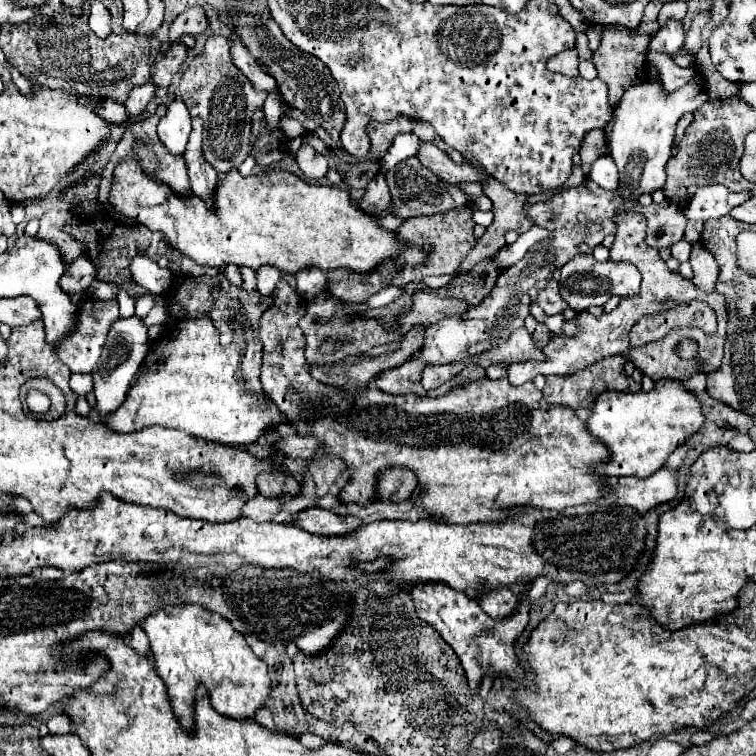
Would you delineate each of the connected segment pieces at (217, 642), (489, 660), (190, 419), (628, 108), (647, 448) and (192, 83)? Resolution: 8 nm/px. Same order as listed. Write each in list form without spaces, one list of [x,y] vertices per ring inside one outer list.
[[[165,605],[141,621],[149,637],[155,667],[167,685],[171,705],[185,729],[193,727],[193,697],[199,683],[207,687],[211,705],[227,717],[253,717],[269,697],[271,679],[267,663],[255,657],[245,637],[237,633],[227,619],[197,605]]]
[[[531,581],[519,587],[521,591],[517,593],[517,611],[513,611],[513,615],[509,615],[509,617],[505,617],[505,619],[491,619],[485,611],[481,611],[481,607],[479,607],[479,603],[477,603],[475,599],[467,597],[465,593],[457,593],[457,591],[453,591],[451,587],[445,587],[443,583],[411,583],[409,589],[415,593],[415,609],[417,609],[417,615],[419,615],[423,621],[431,623],[431,625],[441,633],[441,637],[453,647],[453,651],[457,653],[457,657],[459,657],[461,663],[463,663],[465,675],[467,675],[467,679],[469,679],[469,687],[475,689],[475,687],[479,685],[479,681],[481,681],[483,675],[507,675],[507,677],[521,677],[521,675],[523,675],[523,669],[519,667],[517,657],[515,657],[515,653],[513,653],[513,643],[515,643],[517,637],[523,633],[523,629],[525,629],[525,625],[527,625],[527,621],[529,621],[531,601],[529,601],[529,597],[527,597],[527,593],[525,593],[525,589],[527,589],[529,585],[531,585]]]
[[[209,315],[199,317],[199,319],[179,321],[179,335],[173,335],[169,339],[159,339],[157,343],[153,343],[149,351],[153,359],[149,361],[149,365],[143,365],[145,371],[135,377],[121,407],[117,407],[113,413],[103,417],[105,425],[117,433],[129,433],[129,431],[137,431],[149,425],[159,425],[159,427],[179,429],[197,439],[207,439],[221,445],[237,445],[237,443],[247,445],[247,443],[257,441],[257,437],[265,429],[285,423],[285,417],[279,413],[273,401],[269,401],[267,397],[255,399],[245,389],[245,383],[241,377],[241,363],[239,363],[243,351],[245,351],[245,329],[239,323],[233,325],[233,343],[229,343],[229,347],[221,347],[219,329],[215,327]]]
[[[645,81],[625,91],[621,103],[613,109],[611,121],[603,129],[609,155],[619,169],[617,191],[623,199],[639,199],[643,193],[653,193],[665,185],[665,165],[671,157],[677,119],[685,113],[693,113],[707,101],[707,95],[695,83],[667,93],[659,83]]]
[[[659,379],[653,391],[643,393],[601,393],[587,417],[589,433],[609,449],[609,459],[595,471],[607,477],[639,477],[645,479],[659,471],[665,459],[683,445],[703,425],[699,401],[675,379]]]
[[[219,35],[209,37],[203,51],[185,69],[175,91],[177,97],[185,99],[191,117],[199,115],[203,119],[203,153],[205,159],[219,171],[219,175],[229,169],[237,169],[249,155],[253,113],[257,109],[263,109],[263,101],[267,97],[265,91],[255,91],[249,79],[245,79],[241,71],[233,65],[229,53],[231,45],[233,39]]]

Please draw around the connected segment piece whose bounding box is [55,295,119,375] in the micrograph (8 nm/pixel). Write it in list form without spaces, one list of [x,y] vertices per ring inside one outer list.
[[[85,295],[79,303],[77,303],[77,323],[73,327],[73,331],[61,339],[61,343],[57,345],[55,349],[55,355],[57,359],[67,365],[71,369],[71,373],[89,373],[93,371],[93,367],[97,365],[99,357],[101,357],[101,351],[103,351],[103,345],[105,345],[105,339],[107,339],[107,333],[109,333],[109,327],[119,319],[119,305],[117,305],[117,299],[109,299],[109,301],[101,301],[101,299],[95,299],[91,295]]]

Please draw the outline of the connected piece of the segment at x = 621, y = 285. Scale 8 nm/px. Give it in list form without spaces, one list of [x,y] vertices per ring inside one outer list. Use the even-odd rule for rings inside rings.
[[[577,255],[561,267],[559,293],[571,309],[585,311],[587,307],[593,307],[593,305],[605,305],[611,295],[625,297],[625,295],[637,293],[639,283],[641,283],[641,273],[637,271],[637,267],[633,267],[629,263],[625,263],[625,265],[613,263],[613,261],[599,263],[593,259],[593,255]]]

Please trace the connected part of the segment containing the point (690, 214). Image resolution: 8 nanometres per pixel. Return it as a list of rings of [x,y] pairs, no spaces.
[[[711,183],[697,187],[693,193],[689,205],[685,207],[685,217],[695,221],[707,221],[707,219],[719,219],[727,215],[733,207],[743,205],[751,197],[749,191],[733,193],[721,183]]]

